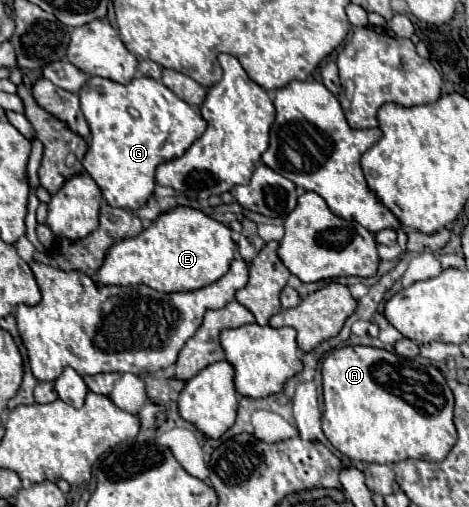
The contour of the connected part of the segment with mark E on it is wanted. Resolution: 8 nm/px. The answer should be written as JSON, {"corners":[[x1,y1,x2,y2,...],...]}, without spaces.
{"corners":[[178,206,162,212,152,226,138,236,114,244,112,252,108,252,108,260,104,260,98,272,98,284,146,284,160,292,198,290,228,272,236,258,236,250,238,246,232,240,232,230,224,222,210,218,202,210]]}

